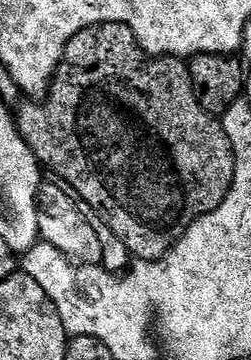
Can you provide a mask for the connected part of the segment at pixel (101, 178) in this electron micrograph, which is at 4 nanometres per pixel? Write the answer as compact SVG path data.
M104 23L93 25L80 31L67 43L62 55L62 62L50 82L50 91L45 99L26 99L16 109L16 122L20 135L28 143L28 147L36 155L38 164L43 170L58 173L57 180L72 190L73 196L81 204L92 207L96 215L110 228L130 252L131 258L138 261L159 261L170 252L179 240L179 234L189 227L196 219L212 212L228 195L234 178L234 152L232 143L224 131L221 120L215 114L204 111L192 91L190 82L190 66L185 60L176 57L152 57L145 53L135 41L132 31L120 23Z

